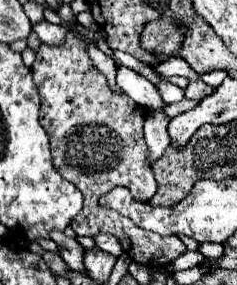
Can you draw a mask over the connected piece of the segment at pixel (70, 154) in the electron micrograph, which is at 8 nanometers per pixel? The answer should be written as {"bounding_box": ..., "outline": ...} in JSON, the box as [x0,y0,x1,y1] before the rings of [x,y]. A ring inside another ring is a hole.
{"bounding_box":[31,31,187,267],"outline":[[[71,31],[67,33],[63,47],[41,43],[31,71],[41,95],[39,121],[49,135],[53,165],[63,179],[79,187],[85,197],[83,209],[71,223],[73,231],[87,237],[95,237],[99,233],[115,235],[125,253],[135,263],[145,267],[167,267],[173,263],[187,251],[179,237],[159,237],[155,233],[147,233],[119,212],[99,205],[99,197],[117,185],[127,187],[139,202],[148,202],[155,195],[157,181],[153,177],[153,169],[147,159],[147,143],[143,139],[147,109],[137,105],[125,91],[115,93],[103,73],[89,69],[85,45]]]}

